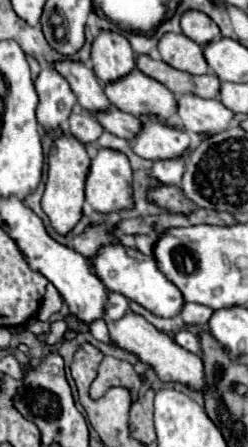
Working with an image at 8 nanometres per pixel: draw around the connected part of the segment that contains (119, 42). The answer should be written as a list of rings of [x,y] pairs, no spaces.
[[[99,32],[91,48],[91,64],[103,84],[121,80],[137,68],[129,40],[117,32]]]

